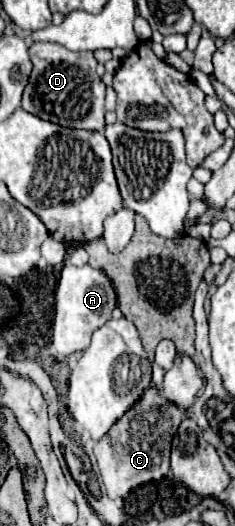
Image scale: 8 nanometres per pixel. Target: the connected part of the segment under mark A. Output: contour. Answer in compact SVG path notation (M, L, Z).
M66 263L62 267L60 279L54 291L54 325L56 327L46 349L62 357L86 349L90 345L92 333L112 319L114 307L116 307L116 293L114 293L112 281L100 269L94 269L90 265L74 267Z

